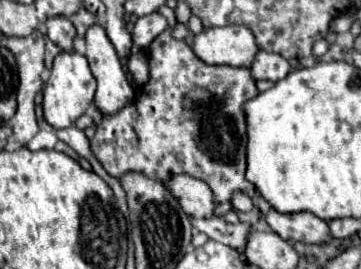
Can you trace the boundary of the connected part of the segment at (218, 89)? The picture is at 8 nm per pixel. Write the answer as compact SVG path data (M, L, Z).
M164 30L148 48L150 60L150 82L142 86L140 96L134 104L124 106L116 114L108 114L96 126L96 134L90 140L92 152L104 170L122 178L128 172L140 172L152 180L168 184L168 178L174 174L188 174L204 180L218 204L230 202L234 192L244 192L254 196L256 188L244 178L246 172L246 118L242 104L258 96L256 80L252 80L248 68L232 66L208 66L204 64L186 42L174 40L170 30Z

